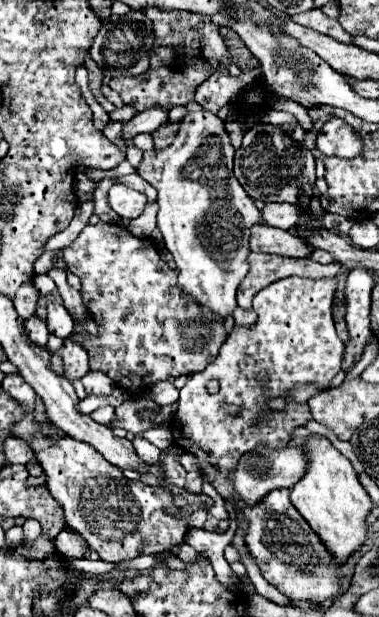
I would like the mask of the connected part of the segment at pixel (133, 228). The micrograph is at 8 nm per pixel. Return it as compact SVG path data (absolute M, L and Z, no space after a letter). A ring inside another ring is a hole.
M157 202L147 204L145 206L145 212L137 220L131 220L129 222L127 230L133 232L139 238L149 238L151 232L155 230L155 226L157 226L157 210L159 210L159 204Z

